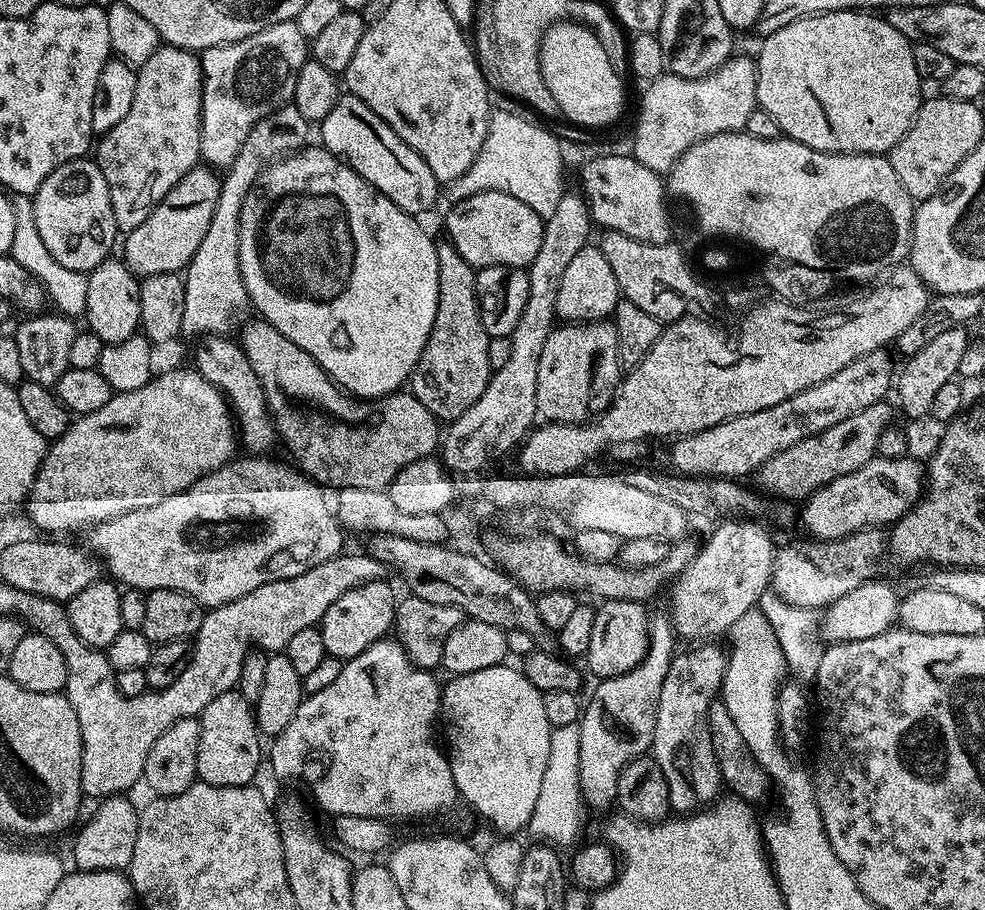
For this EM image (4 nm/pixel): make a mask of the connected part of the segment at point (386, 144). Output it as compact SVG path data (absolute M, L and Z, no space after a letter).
M351 94L341 95L339 102L326 114L326 118L319 121L319 143L328 151L339 156L344 163L355 170L359 176L366 178L370 186L374 186L394 206L406 210L414 217L419 217L420 212L428 212L436 204L436 199L442 196L442 184L434 178L434 170L426 166L422 154L415 152L366 102L362 102Z

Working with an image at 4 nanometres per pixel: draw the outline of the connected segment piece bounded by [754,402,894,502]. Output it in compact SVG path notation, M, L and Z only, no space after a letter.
M888 402L866 406L866 410L818 434L802 438L802 442L794 442L794 446L786 450L774 453L755 473L754 480L760 483L762 491L769 492L769 497L789 502L807 501L808 497L813 496L820 488L827 488L828 484L846 474L854 474L859 468L866 466L866 462L874 459L878 434L893 418Z

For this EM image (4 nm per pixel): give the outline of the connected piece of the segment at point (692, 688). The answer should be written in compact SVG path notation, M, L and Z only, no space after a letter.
M696 648L693 652L682 653L681 656L680 653L673 655L670 670L666 670L666 678L662 682L662 690L656 707L656 725L650 756L666 778L673 813L691 814L697 811L701 805L711 801L717 795L717 793L715 794L716 788L721 785L722 777L712 749L712 739L708 733L707 722L712 701L717 699L718 693L723 689L724 672L727 669L728 657L725 649L723 651L720 648Z

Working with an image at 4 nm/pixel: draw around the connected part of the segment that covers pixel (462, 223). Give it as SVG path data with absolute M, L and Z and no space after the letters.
M480 192L459 205L460 212L448 216L451 241L468 264L479 270L491 264L528 268L534 262L544 237L542 217L526 202L510 198L508 192Z

